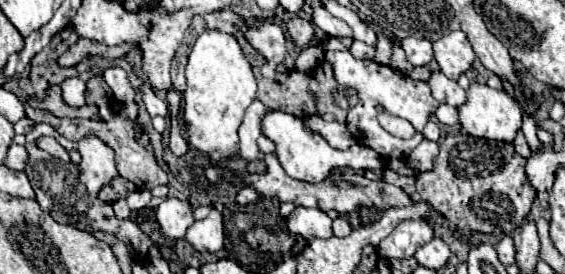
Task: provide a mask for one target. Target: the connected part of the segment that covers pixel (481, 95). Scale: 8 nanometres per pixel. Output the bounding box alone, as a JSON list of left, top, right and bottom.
[458,82,522,142]

